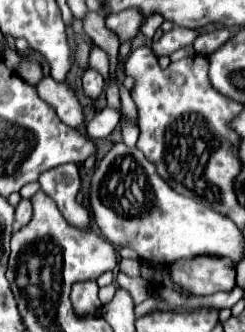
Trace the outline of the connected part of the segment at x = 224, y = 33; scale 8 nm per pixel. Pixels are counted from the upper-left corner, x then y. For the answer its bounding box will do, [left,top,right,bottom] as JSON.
[193,29,229,57]

